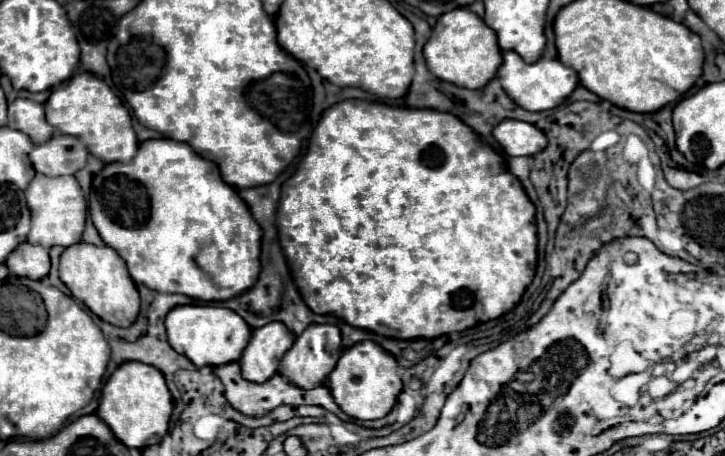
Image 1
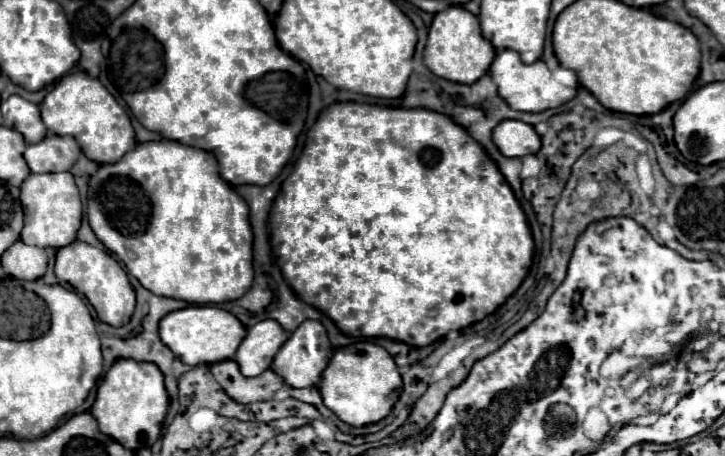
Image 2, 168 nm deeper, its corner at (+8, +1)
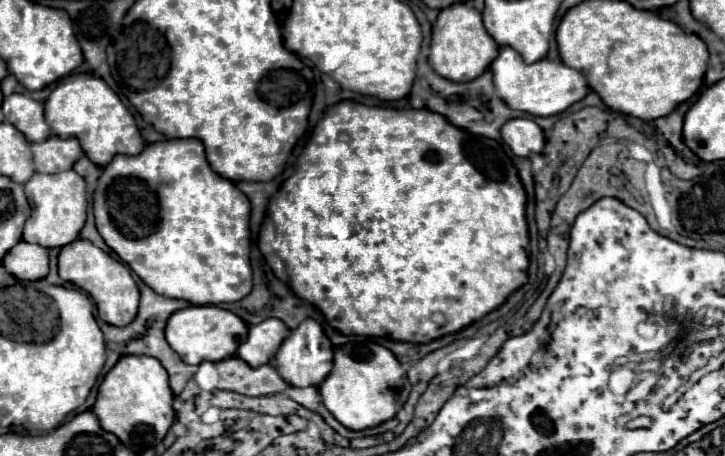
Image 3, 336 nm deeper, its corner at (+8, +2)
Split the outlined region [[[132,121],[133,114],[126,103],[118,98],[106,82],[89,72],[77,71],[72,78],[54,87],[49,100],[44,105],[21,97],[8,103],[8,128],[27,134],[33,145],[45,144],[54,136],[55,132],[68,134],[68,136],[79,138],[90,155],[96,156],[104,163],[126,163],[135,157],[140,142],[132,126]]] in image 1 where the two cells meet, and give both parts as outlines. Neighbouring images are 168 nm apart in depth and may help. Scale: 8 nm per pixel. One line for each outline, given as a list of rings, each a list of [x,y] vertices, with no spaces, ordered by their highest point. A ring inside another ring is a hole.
[[[77,71],[72,78],[54,87],[44,104],[44,112],[55,132],[79,138],[90,155],[104,163],[129,162],[140,146],[132,126],[131,109],[95,74]]]
[[[21,97],[8,103],[8,128],[27,134],[33,145],[45,144],[55,133],[45,117],[44,105]]]

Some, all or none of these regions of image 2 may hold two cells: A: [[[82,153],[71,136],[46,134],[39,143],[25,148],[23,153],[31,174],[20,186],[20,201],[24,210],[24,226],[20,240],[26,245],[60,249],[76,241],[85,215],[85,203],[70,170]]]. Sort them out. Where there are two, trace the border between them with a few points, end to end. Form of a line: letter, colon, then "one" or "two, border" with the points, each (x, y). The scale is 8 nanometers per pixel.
A: two, border (31, 172), (50, 172), (69, 172)

